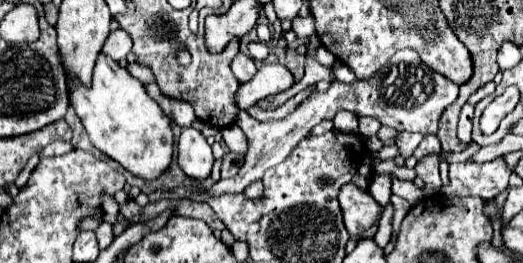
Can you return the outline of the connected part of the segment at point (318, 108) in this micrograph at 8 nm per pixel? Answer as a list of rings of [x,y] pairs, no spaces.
[[[403,49],[403,51],[395,53],[391,57],[391,61],[387,61],[387,65],[383,65],[383,69],[379,69],[379,73],[375,73],[375,77],[371,77],[367,81],[357,79],[353,83],[331,83],[331,87],[325,93],[311,95],[291,115],[287,115],[281,121],[259,123],[253,117],[249,117],[247,111],[239,111],[237,125],[243,129],[243,133],[247,135],[247,141],[249,141],[249,151],[247,151],[243,167],[239,169],[239,173],[233,179],[221,179],[207,193],[203,193],[203,195],[195,193],[195,195],[189,195],[189,199],[197,201],[197,203],[207,203],[211,197],[217,197],[223,193],[243,193],[247,185],[261,181],[263,173],[269,167],[275,167],[285,157],[289,157],[289,153],[295,149],[295,145],[317,123],[321,123],[323,119],[333,119],[339,109],[347,109],[347,111],[355,113],[357,117],[367,117],[367,115],[375,117],[381,125],[393,127],[399,133],[401,131],[423,133],[423,135],[437,133],[443,111],[451,103],[455,103],[455,99],[459,97],[459,85],[455,85],[441,73],[431,71],[427,65],[423,65],[415,57],[419,57],[419,55],[413,53],[413,49]]]

